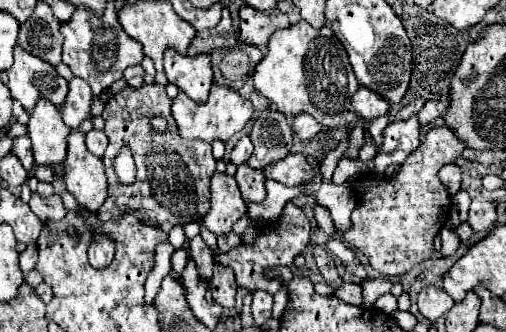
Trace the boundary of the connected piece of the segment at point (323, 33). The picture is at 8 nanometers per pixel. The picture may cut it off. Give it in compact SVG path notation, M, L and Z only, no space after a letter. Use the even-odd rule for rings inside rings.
M299 21L297 25L275 31L269 39L267 55L253 71L253 83L255 89L273 101L285 115L309 113L327 129L347 127L355 121L351 97L357 91L359 81L349 65L345 47L329 25L313 29L305 21Z

